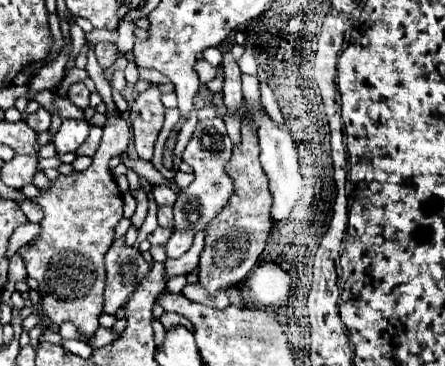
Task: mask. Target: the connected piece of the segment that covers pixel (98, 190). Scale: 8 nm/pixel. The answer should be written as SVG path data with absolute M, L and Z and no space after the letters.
M90 48L86 56L86 72L108 106L102 142L90 168L84 172L72 172L70 176L58 176L52 180L50 188L42 188L40 196L32 198L32 202L42 208L44 218L40 220L40 234L22 246L18 254L26 264L28 276L36 278L40 284L44 318L54 326L70 320L84 336L94 336L94 332L100 328L98 316L102 314L104 304L104 254L112 246L114 226L122 218L122 194L114 182L108 160L126 150L130 142L130 126L124 118L118 118L110 84L104 80L104 70L96 60L94 50Z

